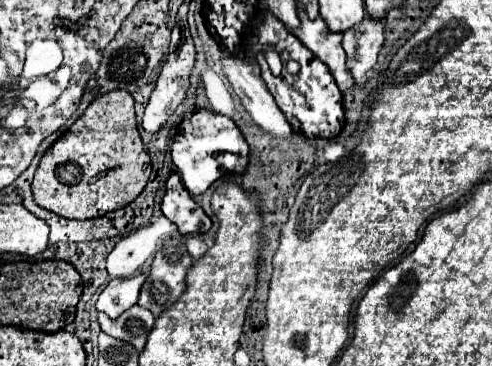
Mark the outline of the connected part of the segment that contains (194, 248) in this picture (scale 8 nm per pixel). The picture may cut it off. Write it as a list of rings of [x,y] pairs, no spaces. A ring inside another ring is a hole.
[[[199,236],[189,237],[185,243],[185,246],[193,260],[198,260],[201,258],[208,250],[207,245]]]

